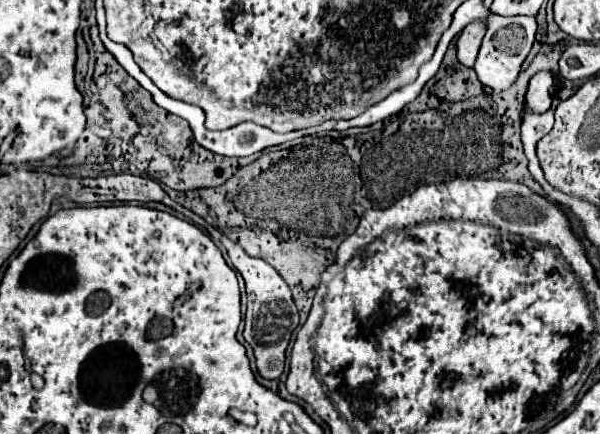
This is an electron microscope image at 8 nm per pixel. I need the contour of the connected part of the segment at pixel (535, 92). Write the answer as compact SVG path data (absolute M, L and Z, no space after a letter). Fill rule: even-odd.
M537 73L531 81L529 81L529 87L527 87L527 93L525 93L525 103L523 103L523 115L527 113L545 113L549 107L551 107L551 93L549 89L553 87L555 79L551 73Z

